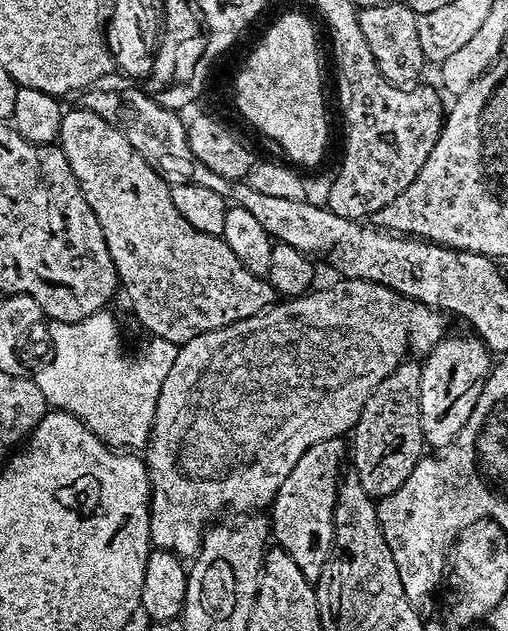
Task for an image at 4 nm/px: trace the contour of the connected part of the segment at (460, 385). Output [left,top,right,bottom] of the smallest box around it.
[418,335,492,450]

